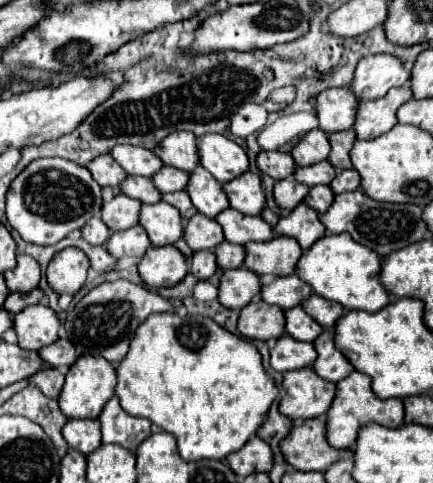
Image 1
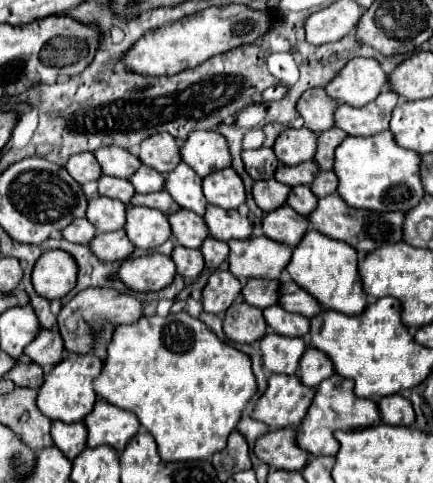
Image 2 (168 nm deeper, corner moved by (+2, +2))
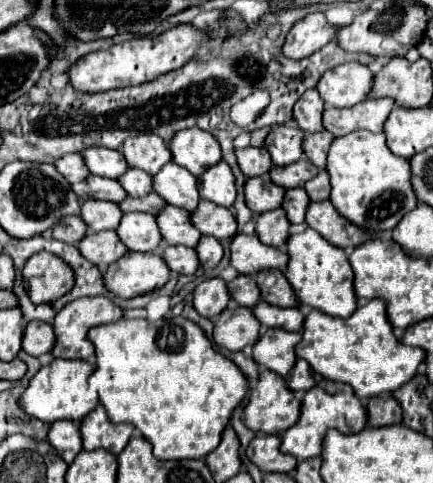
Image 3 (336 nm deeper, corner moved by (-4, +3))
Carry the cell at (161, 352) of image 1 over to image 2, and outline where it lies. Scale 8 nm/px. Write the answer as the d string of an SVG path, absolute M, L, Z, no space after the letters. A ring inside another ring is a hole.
M170 313L168 317L152 315L136 323L116 329L108 345L108 357L100 377L94 381L94 391L108 403L134 411L140 423L152 433L164 461L198 461L210 459L228 443L228 435L242 419L242 411L256 395L256 379L250 369L250 355L220 341L200 319L188 313Z

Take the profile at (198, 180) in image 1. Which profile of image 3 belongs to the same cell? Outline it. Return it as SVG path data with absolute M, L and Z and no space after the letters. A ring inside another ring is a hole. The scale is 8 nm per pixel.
M174 162L164 164L164 168L152 176L152 190L166 204L184 208L188 212L196 210L200 200L196 190L196 178L188 170L182 170L182 166L176 166Z

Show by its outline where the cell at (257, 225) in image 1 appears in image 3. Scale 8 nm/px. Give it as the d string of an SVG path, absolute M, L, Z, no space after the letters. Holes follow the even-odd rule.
M200 200L198 208L190 214L190 222L200 234L214 236L218 240L232 238L236 234L236 218L232 210L208 200Z

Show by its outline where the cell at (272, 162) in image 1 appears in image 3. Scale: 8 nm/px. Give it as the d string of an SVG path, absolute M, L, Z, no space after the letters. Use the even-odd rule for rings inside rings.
M236 148L236 162L240 166L240 170L250 178L250 176L266 176L272 168L270 162L270 154L266 154L266 150L262 148Z

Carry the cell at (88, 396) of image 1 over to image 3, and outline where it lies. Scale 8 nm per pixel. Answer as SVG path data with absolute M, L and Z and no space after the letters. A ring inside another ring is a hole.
M52 360L48 366L42 366L28 382L28 388L18 400L18 406L32 418L38 418L46 424L56 420L80 422L90 410L98 406L98 394L88 392L88 376L94 372L94 364L86 360Z

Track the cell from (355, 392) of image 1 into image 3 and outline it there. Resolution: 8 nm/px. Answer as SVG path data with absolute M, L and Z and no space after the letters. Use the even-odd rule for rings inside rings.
M322 380L304 394L300 418L294 426L290 426L282 434L280 450L282 454L294 456L296 460L306 460L322 452L322 434L326 434L326 430L336 428L342 434L354 434L362 430L364 426L366 426L366 410L362 410L362 402L354 398L354 392L350 390L350 386L340 384L340 382Z

